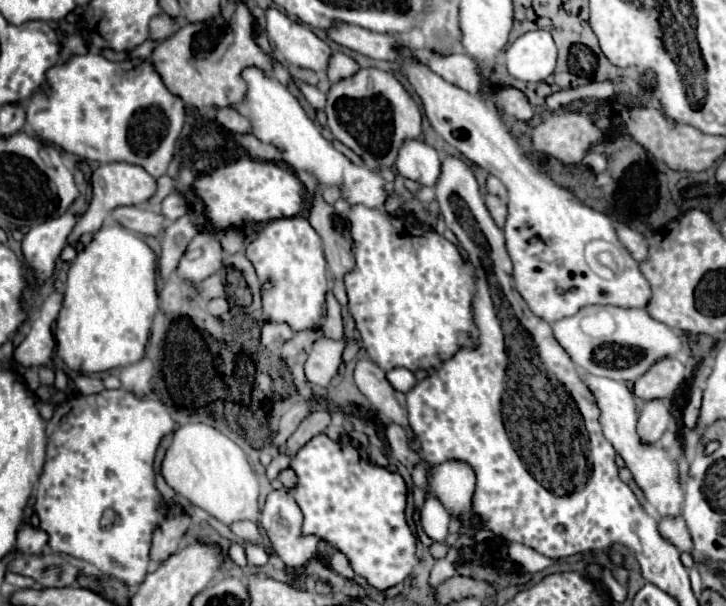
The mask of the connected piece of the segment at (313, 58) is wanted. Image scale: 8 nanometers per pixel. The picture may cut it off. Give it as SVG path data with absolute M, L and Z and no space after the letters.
M269 8L265 12L265 32L277 54L289 60L289 64L313 72L327 72L333 50L307 26Z

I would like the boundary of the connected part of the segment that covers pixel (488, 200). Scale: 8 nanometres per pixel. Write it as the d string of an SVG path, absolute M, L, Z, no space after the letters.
M487 194L485 196L485 204L495 220L495 224L499 228L503 228L503 222L505 222L505 216L507 216L507 202L503 202L499 196L493 196L493 194Z

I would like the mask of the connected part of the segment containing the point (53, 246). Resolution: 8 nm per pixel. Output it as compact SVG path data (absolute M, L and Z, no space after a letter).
M67 210L63 216L51 218L35 228L31 228L23 238L25 262L37 272L39 282L53 276L55 260L59 258L67 236L77 224L77 210Z

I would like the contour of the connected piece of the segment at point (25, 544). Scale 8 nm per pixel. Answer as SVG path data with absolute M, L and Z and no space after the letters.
M29 524L21 526L17 532L17 552L39 552L43 546L47 544L47 534L43 534L43 530L35 530Z

